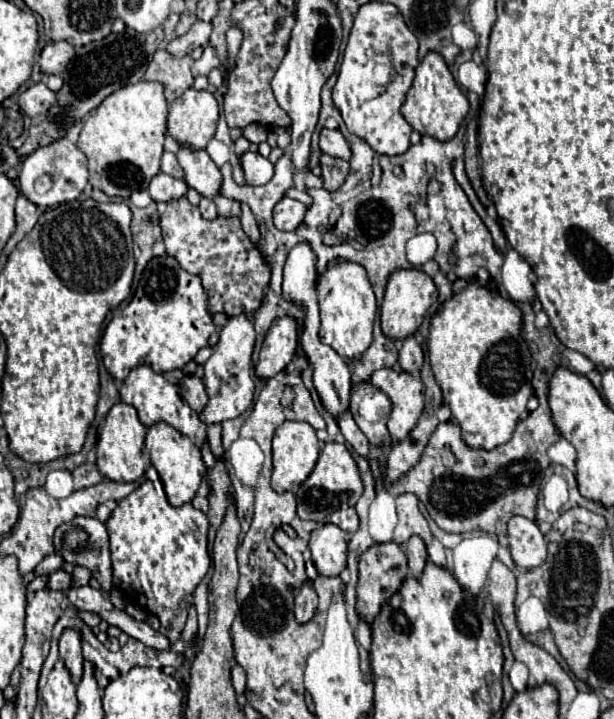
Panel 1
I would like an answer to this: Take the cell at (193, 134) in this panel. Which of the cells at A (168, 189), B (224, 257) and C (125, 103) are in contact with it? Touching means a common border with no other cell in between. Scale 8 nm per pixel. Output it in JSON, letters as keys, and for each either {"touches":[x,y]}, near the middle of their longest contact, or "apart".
{"A":"apart","B":"apart","C":{"touches":[166,119]}}

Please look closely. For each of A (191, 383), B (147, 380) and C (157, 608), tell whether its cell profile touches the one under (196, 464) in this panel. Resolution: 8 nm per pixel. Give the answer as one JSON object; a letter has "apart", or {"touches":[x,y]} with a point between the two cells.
{"A":"apart","B":{"touches":[177,430]},"C":{"touches":[169,501]}}

